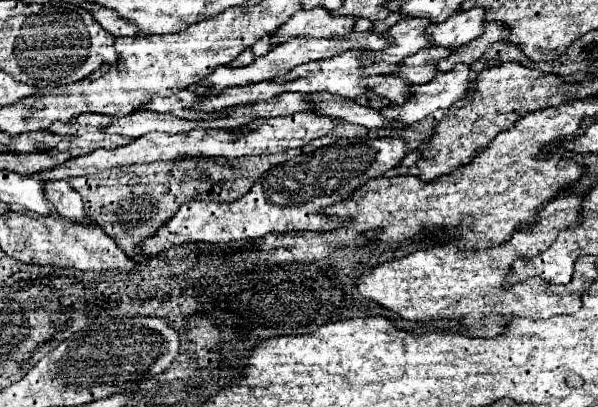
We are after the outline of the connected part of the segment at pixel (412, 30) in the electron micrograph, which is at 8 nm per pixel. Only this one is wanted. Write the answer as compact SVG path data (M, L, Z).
M406 18L398 24L394 24L386 34L390 38L390 46L386 50L378 50L378 52L366 52L364 62L378 62L378 60L386 60L386 62L402 62L402 58L430 48L430 40L428 40L428 26L432 22L426 18Z

